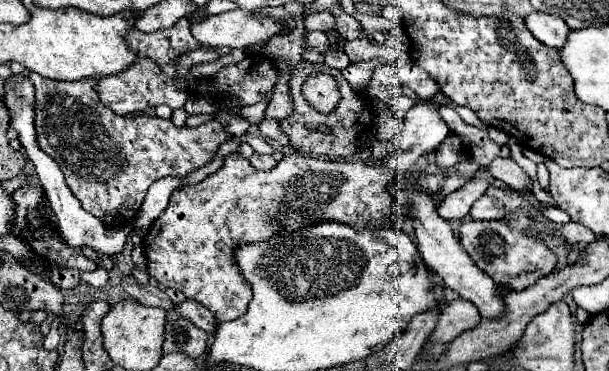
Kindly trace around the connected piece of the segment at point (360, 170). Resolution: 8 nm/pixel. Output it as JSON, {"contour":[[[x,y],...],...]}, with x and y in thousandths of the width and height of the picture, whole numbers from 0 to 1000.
{"contour":[[[714,264],[685,275],[665,307],[662,394],[652,399],[622,447],[606,447],[603,437],[544,437],[544,431],[478,415],[478,420],[468,420],[448,458],[422,458],[409,442],[409,431],[389,415],[373,420],[369,442],[353,469],[340,474],[333,491],[320,501],[291,507],[281,523],[281,539],[271,571],[241,615],[241,631],[235,642],[235,674],[241,690],[245,739],[268,776],[291,776],[310,809],[333,819],[340,836],[353,846],[360,873],[399,852],[412,809],[412,776],[396,749],[396,733],[386,717],[383,674],[399,652],[442,647],[461,620],[475,625],[475,620],[498,615],[504,604],[530,598],[530,593],[563,598],[563,604],[580,609],[583,620],[596,620],[603,609],[635,609],[642,598],[639,577],[645,566],[645,528],[639,507],[642,507],[642,491],[649,485],[649,469],[672,458],[688,420],[711,410],[718,388],[724,388],[731,367],[737,361],[737,340],[721,307],[721,286],[724,275],[714,275]]]}

